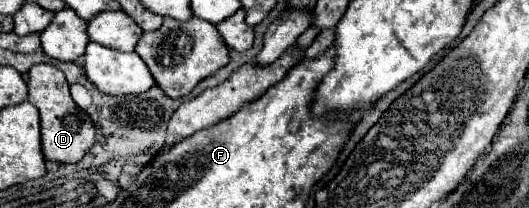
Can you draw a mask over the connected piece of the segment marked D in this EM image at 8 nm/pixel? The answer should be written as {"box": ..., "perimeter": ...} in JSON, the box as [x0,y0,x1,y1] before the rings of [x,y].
{"box":[28,64,96,164],"perimeter":[[[34,64],[28,72],[28,100],[40,112],[42,150],[44,150],[46,160],[56,160],[64,164],[82,160],[82,156],[96,142],[96,130],[88,114],[74,104],[64,74],[52,64]]]}

